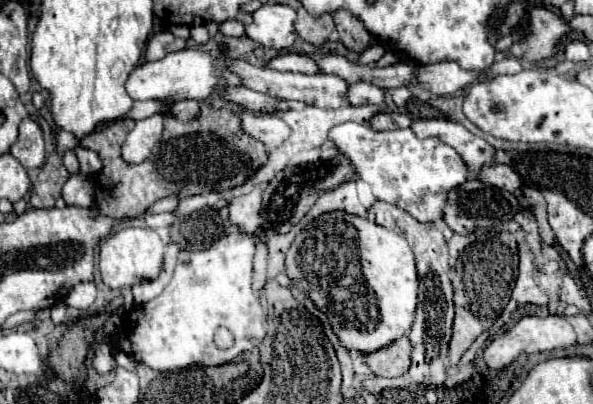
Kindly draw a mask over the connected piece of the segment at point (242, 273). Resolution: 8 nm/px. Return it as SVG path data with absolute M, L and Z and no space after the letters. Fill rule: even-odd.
M246 232L238 236L222 236L210 250L182 250L172 274L172 280L160 296L142 306L142 314L130 314L124 332L116 334L114 346L104 340L94 344L92 366L98 374L108 374L118 368L114 350L122 350L136 362L152 370L178 370L186 366L220 366L234 360L238 354L258 348L266 336L266 314L258 292L252 290L256 242ZM218 328L228 328L234 344L226 350L214 344Z

